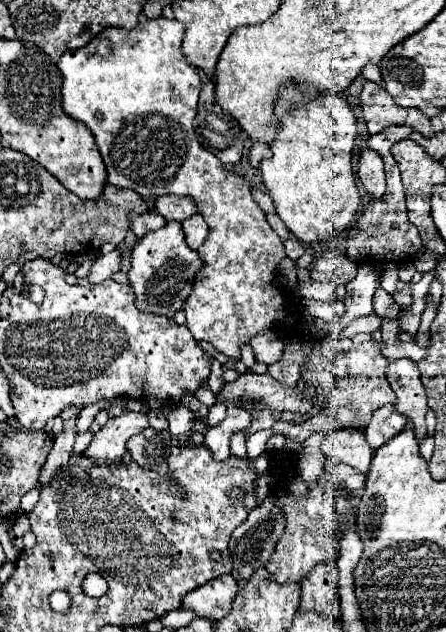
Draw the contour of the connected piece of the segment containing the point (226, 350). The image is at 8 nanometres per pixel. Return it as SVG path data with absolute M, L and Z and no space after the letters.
M161 16L157 20L137 24L133 30L111 26L103 30L103 34L95 36L87 46L65 52L57 62L63 72L63 110L71 118L85 122L93 132L107 168L109 184L129 188L147 200L155 200L163 194L179 194L191 196L199 204L199 212L209 224L211 240L199 248L203 268L195 276L193 290L183 306L187 316L185 324L195 340L209 342L227 358L239 358L239 346L247 344L253 334L265 328L278 329L286 337L291 337L291 331L302 331L302 322L296 319L300 305L295 294L277 284L276 268L287 256L285 246L265 220L263 210L255 206L247 182L229 174L219 158L205 152L195 138L193 120L197 114L201 80L197 68L185 60L185 54L181 54L183 32L183 22Z

